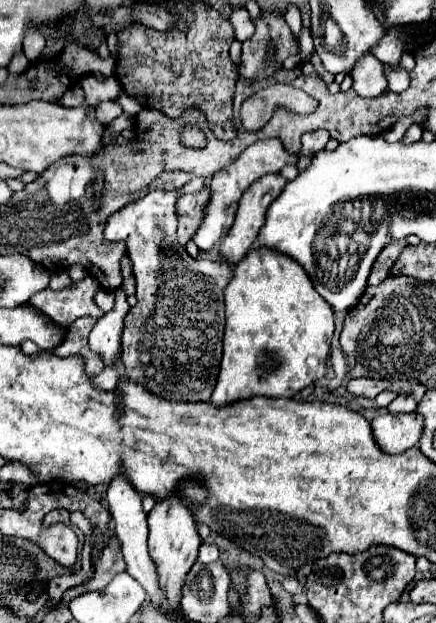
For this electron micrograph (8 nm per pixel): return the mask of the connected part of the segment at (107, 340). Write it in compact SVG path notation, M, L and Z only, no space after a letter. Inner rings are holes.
M126 293L116 295L116 305L110 313L106 313L98 323L94 325L90 333L90 347L92 351L100 353L104 357L104 363L114 363L122 349L122 321L128 313L130 305L126 301Z

